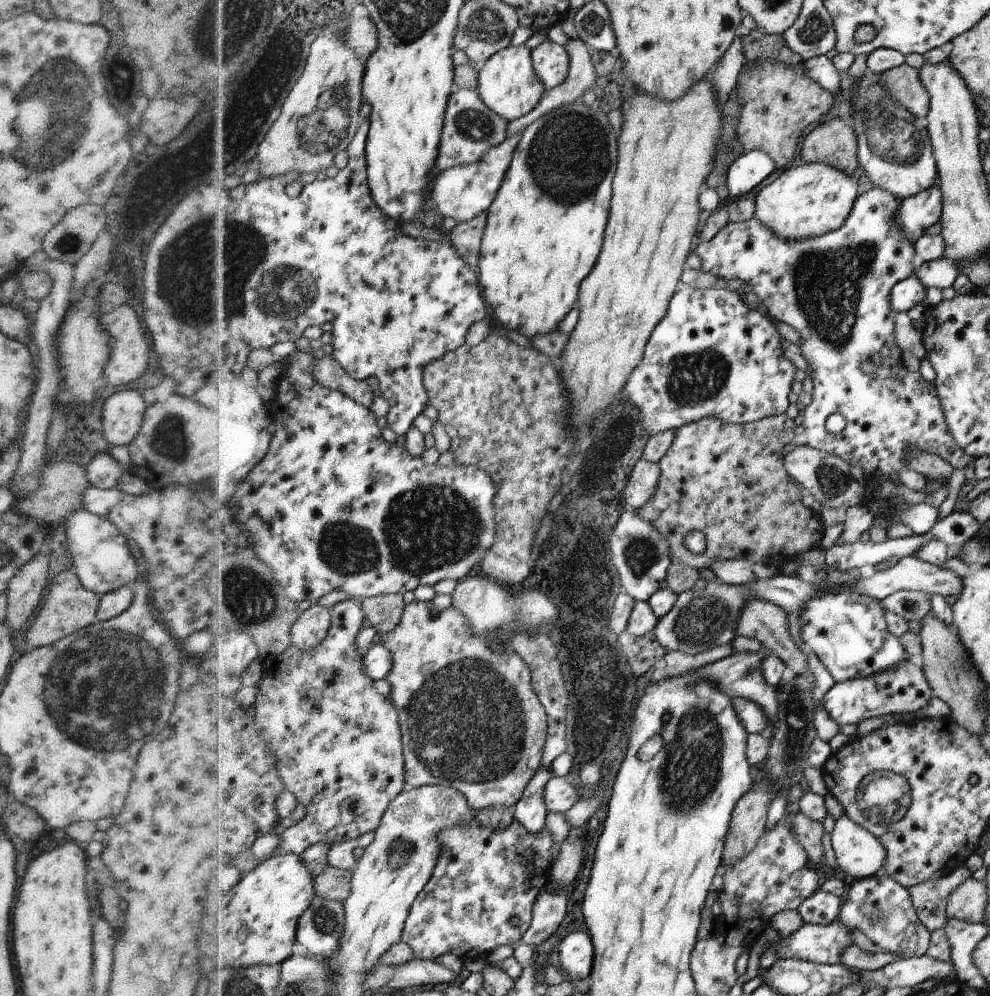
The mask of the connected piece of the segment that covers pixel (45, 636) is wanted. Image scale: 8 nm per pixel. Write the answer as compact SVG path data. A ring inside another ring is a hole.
M72 569L58 574L51 585L50 592L45 597L44 606L38 612L34 624L25 632L30 650L54 644L65 636L92 625L100 599L103 597L103 595L86 590Z

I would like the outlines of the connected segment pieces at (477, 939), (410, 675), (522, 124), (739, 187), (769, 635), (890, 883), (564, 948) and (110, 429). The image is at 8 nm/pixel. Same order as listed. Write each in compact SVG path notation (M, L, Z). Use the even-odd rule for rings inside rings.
M475 821L475 823L458 826L450 830L446 830L442 834L442 840L445 841L446 852L440 860L436 872L434 874L433 880L426 886L425 892L416 900L414 904L413 911L410 914L407 926L405 929L405 936L403 937L403 942L410 944L412 949L415 951L416 957L420 959L436 960L444 954L456 954L460 958L481 958L484 959L491 950L494 950L497 946L517 946L523 939L523 935L530 928L532 921L532 910L534 907L534 902L539 894L546 889L547 884L550 880L550 872L553 867L553 845L554 839L553 834L548 832L546 828L542 832L536 832L536 834L530 834L522 824L517 821L512 822L510 826L506 829L499 831L493 831L491 828L482 826ZM512 918L518 918L518 924L512 924Z
M414 601L407 605L402 624L397 630L379 637L381 644L392 650L394 654L394 670L387 680L392 682L392 701L401 713L401 726L403 729L403 744L405 745L405 758L407 761L407 788L406 791L425 787L426 785L441 785L448 787L458 786L466 798L474 813L486 808L502 809L514 807L521 800L530 780L537 775L538 768L544 761L545 741L548 739L548 714L545 706L541 704L540 698L534 693L532 673L516 652L510 646L506 650L494 650L494 640L484 640L476 636L470 630L469 622L466 620L462 610L451 606L437 616L434 616L434 602Z
M570 39L565 48L569 52L569 77L558 87L545 92L541 103L521 119L511 121L506 137L522 133L536 120L542 119L548 112L554 112L556 108L562 108L566 104L580 101L586 92L596 86L597 75L592 64L590 50L583 41Z
M757 149L743 153L728 170L726 185L730 197L732 199L745 197L776 170L777 165L774 164L773 158L764 150Z
M748 600L746 607L742 608L740 618L738 618L737 635L755 639L759 646L772 650L774 655L777 655L786 667L791 668L798 676L805 677L806 668L809 666L808 654L804 654L797 644L794 644L793 636L790 636L789 631L789 616L785 610L766 600Z
M881 870L877 874L874 874L874 876L849 881L847 894L841 901L842 904L840 904L838 914L840 924L844 924L851 932L854 930L861 931L874 943L875 948L879 948L886 953L894 954L899 959L916 958L926 954L930 945L931 933L926 929L924 922L920 920L917 914L917 910L913 904L912 894L904 885L900 885L897 881L894 881L894 878L889 876L888 873Z
M578 930L568 934L558 946L561 969L565 970L571 980L583 980L593 973L593 942L586 932Z
M138 390L116 392L105 400L102 411L104 438L110 446L129 444L143 423L146 403Z

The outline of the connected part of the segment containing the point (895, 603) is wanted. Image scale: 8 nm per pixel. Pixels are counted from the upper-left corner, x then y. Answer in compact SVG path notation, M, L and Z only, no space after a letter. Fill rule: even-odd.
M900 590L880 601L885 611L902 616L903 620L922 620L931 608L931 596L924 592Z

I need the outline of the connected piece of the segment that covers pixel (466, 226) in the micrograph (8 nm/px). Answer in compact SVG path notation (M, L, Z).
M486 212L474 216L468 222L458 223L452 230L450 242L470 266L477 267L480 260L481 244L484 239Z

